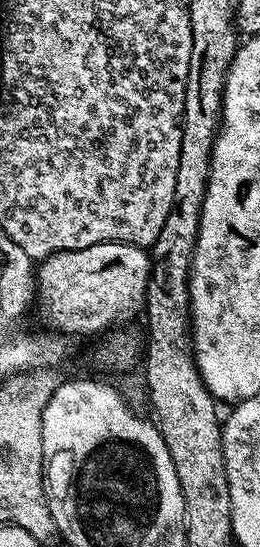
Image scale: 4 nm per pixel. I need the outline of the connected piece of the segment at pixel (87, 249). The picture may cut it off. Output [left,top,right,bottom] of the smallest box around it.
[35,240,151,336]

